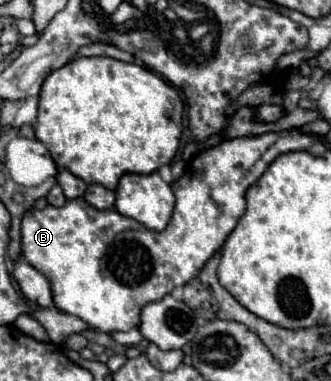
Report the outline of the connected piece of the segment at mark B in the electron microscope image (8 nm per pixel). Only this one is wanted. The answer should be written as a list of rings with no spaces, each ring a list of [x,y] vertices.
[[[287,129],[277,133],[263,133],[255,137],[235,137],[227,139],[215,147],[201,151],[185,169],[185,173],[171,185],[175,193],[175,211],[169,225],[163,231],[151,231],[143,223],[123,217],[113,209],[95,209],[83,197],[67,201],[63,207],[51,207],[37,211],[27,211],[21,223],[21,245],[23,259],[41,271],[53,289],[53,301],[59,311],[83,319],[91,329],[111,333],[129,331],[139,325],[139,311],[147,303],[161,301],[175,287],[193,281],[209,257],[223,245],[225,237],[233,231],[239,217],[245,213],[245,191],[251,187],[269,163],[289,151],[309,149],[315,139],[301,129]]]

